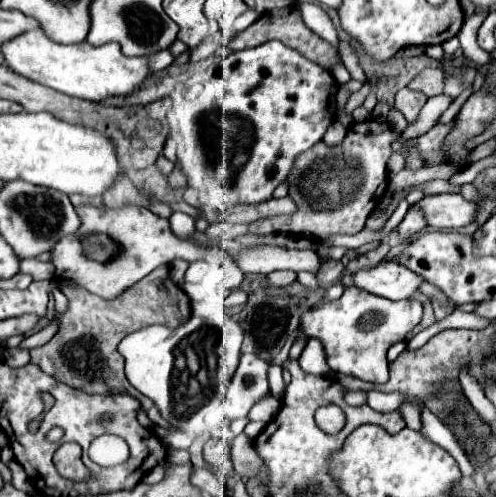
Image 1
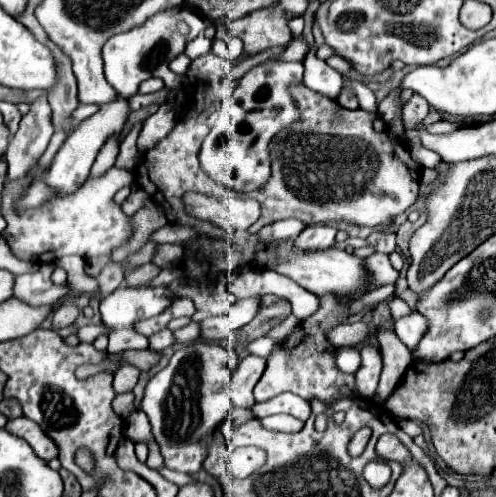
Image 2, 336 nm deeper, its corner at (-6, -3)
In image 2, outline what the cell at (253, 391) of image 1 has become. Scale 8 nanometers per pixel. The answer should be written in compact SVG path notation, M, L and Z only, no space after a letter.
M253 354L245 356L237 364L237 368L231 374L229 388L227 388L235 406L251 408L255 404L253 386L259 382L263 370L265 370L265 358L259 358L259 356L253 356Z

